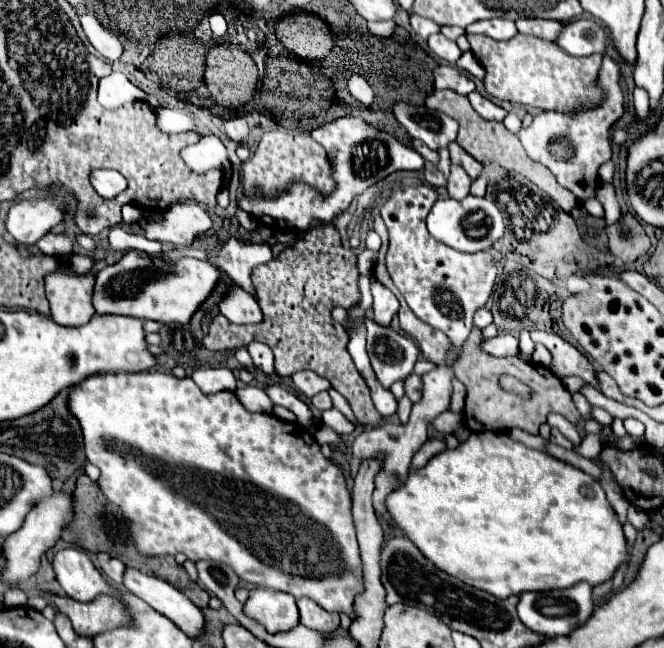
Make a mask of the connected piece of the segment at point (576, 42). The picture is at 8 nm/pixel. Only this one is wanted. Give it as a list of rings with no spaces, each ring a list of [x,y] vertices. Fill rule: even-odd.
[[[574,20],[566,22],[556,44],[572,56],[590,56],[594,52],[604,52],[608,46],[606,30],[594,20]]]

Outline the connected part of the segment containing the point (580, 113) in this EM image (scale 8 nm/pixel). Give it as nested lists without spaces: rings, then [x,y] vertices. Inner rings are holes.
[[[604,54],[596,86],[604,92],[604,98],[596,106],[578,108],[574,112],[542,112],[542,114],[534,116],[534,122],[528,128],[522,128],[518,132],[518,138],[520,138],[526,154],[532,160],[544,164],[556,176],[556,180],[564,188],[568,188],[580,202],[586,198],[592,198],[596,192],[598,168],[600,168],[600,164],[608,162],[612,156],[608,130],[624,112],[624,108],[622,108],[624,96],[620,90],[620,72],[618,72],[614,58],[608,54]],[[556,136],[568,136],[570,148],[574,152],[568,160],[558,160],[558,158],[550,156],[550,146],[552,146],[552,142],[556,142]]]

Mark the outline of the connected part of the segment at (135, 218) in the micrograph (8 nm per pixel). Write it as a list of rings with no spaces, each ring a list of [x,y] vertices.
[[[126,204],[122,206],[122,222],[124,224],[138,224],[142,218],[142,210],[132,206],[132,204]]]

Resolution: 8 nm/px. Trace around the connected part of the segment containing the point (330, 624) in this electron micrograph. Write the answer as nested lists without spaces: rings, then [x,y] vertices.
[[[300,598],[298,600],[298,610],[300,610],[300,622],[312,630],[320,630],[320,632],[334,632],[340,626],[340,616],[338,614],[330,614],[324,608],[316,606],[316,602],[308,600],[308,598]]]

